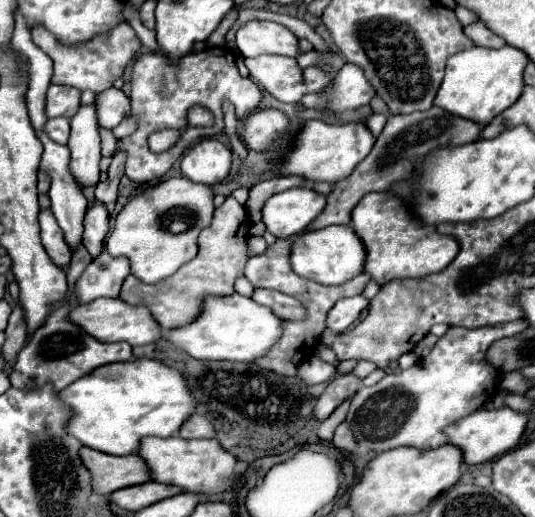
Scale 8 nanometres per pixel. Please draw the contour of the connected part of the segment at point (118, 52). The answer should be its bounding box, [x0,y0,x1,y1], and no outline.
[32,22,142,94]

